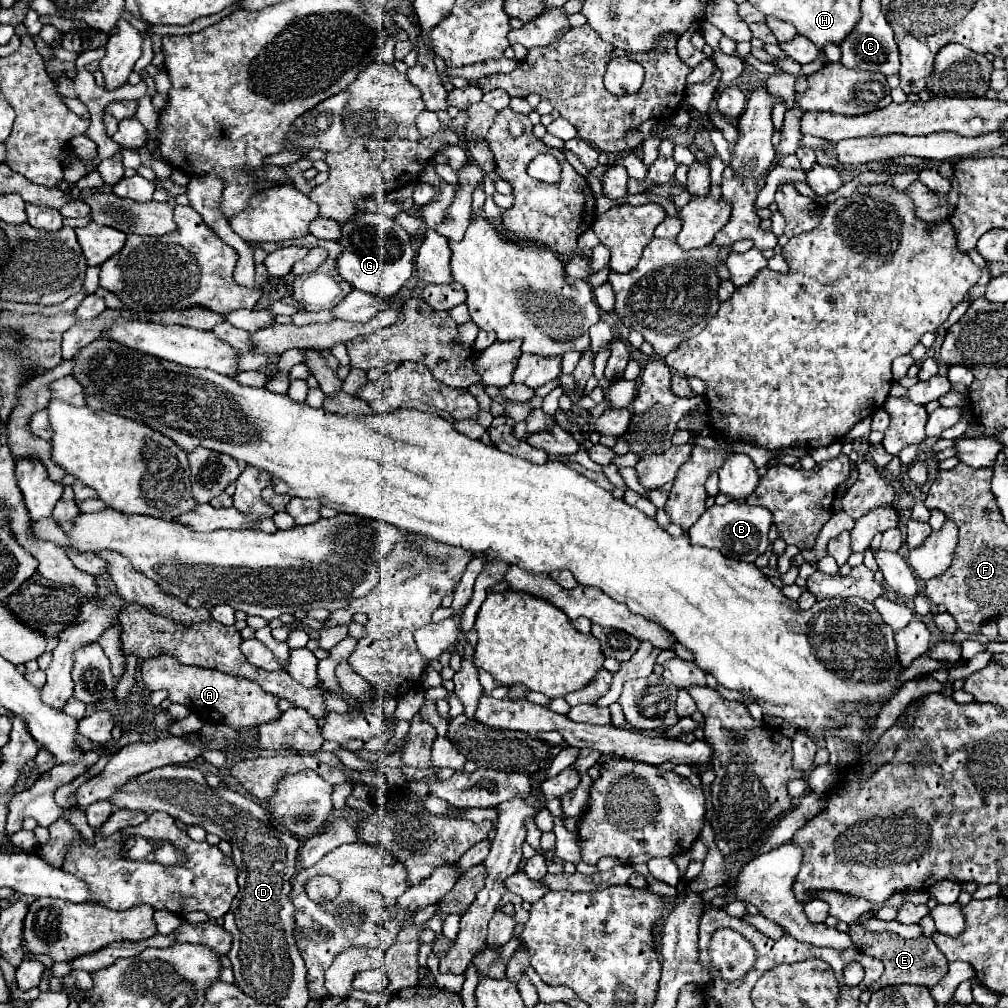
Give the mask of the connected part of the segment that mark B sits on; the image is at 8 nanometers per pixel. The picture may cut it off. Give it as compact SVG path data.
M728 502L724 506L714 504L708 508L700 520L688 530L690 542L706 548L718 548L724 556L754 562L760 554L768 550L768 532L774 524L774 516L764 506L748 506L746 502Z

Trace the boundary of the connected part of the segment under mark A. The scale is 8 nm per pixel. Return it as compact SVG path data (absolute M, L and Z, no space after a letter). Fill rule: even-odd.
M158 656L154 660L144 660L142 682L150 692L166 690L170 702L188 706L204 722L220 722L220 724L224 722L234 728L240 728L240 726L258 726L258 724L264 724L266 720L280 716L280 710L276 706L278 698L264 692L256 682L236 678L216 670L184 666L172 656Z

